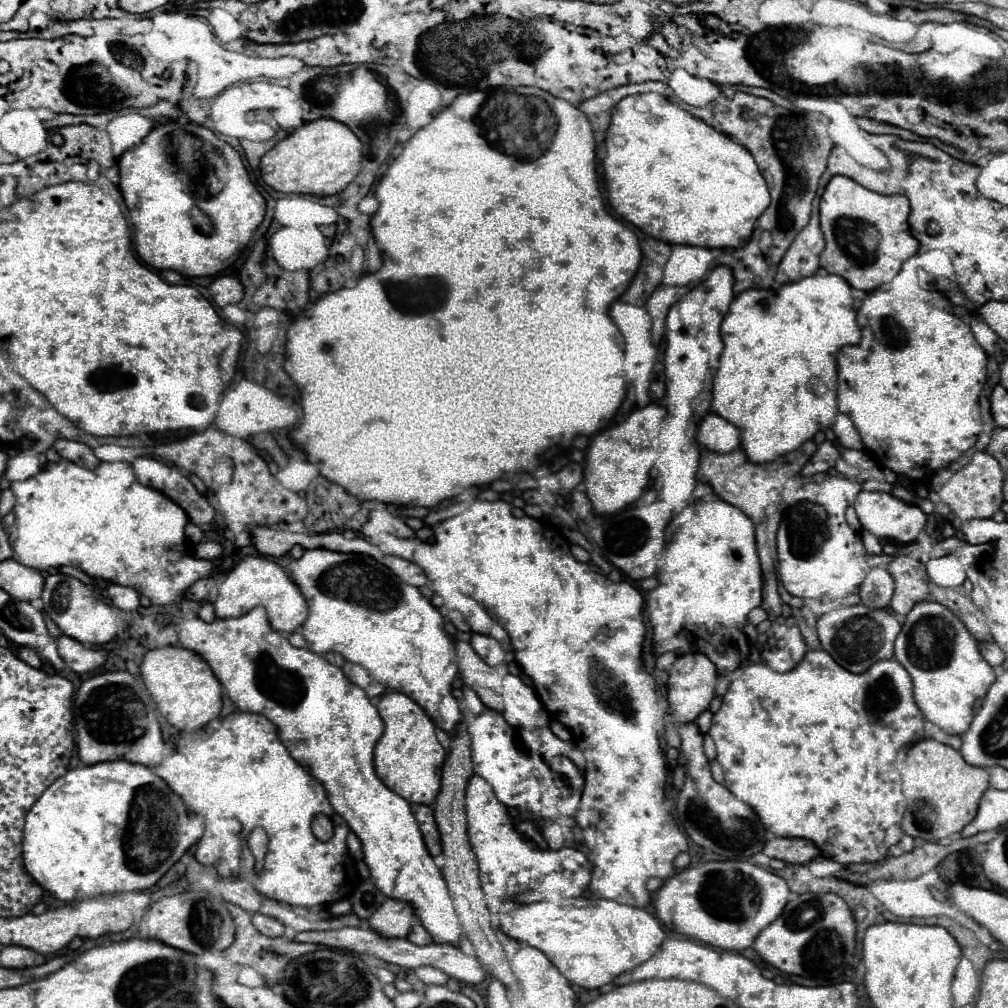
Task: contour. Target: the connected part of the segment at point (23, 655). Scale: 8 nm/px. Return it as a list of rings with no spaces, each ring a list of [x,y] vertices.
[[[21,648],[19,658],[21,658],[23,662],[27,662],[29,666],[33,666],[33,668],[41,668],[41,656],[39,656],[33,648]]]

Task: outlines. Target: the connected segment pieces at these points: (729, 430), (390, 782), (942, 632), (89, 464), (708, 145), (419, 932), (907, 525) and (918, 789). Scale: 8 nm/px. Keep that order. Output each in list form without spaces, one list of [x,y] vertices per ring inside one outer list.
[[[713,412],[703,418],[697,430],[699,446],[717,452],[731,452],[739,448],[739,436],[741,436],[741,428],[737,424],[731,424],[729,420]]]
[[[401,692],[383,694],[377,708],[385,722],[385,732],[375,746],[375,772],[379,780],[411,804],[433,806],[441,788],[441,768],[447,756],[435,736],[435,724],[415,700]]]
[[[919,602],[907,614],[907,620],[903,622],[903,630],[895,640],[895,660],[913,678],[915,704],[919,706],[923,716],[933,724],[937,724],[947,734],[963,734],[971,726],[975,712],[983,704],[983,696],[987,694],[987,688],[995,682],[995,670],[983,660],[979,652],[979,642],[969,634],[965,624],[951,610],[947,610],[943,604],[937,602]]]
[[[61,438],[61,440],[55,442],[55,450],[59,452],[61,458],[65,458],[69,462],[75,462],[75,464],[79,464],[83,468],[93,470],[93,468],[99,466],[99,460],[95,458],[93,450],[87,444],[83,444],[83,442]]]
[[[661,94],[623,98],[613,108],[605,146],[609,204],[657,240],[739,248],[751,238],[755,220],[771,202],[767,182],[743,146]]]
[[[415,920],[413,922],[413,928],[411,928],[411,932],[409,932],[409,936],[407,936],[413,944],[429,944],[431,942],[431,936],[429,936],[429,932],[421,926],[421,922],[419,920]]]
[[[863,490],[855,502],[855,512],[865,530],[899,544],[913,542],[927,522],[919,506],[893,498],[887,492]]]
[[[923,738],[909,748],[907,760],[897,766],[903,782],[903,796],[907,798],[907,812],[903,818],[903,832],[913,838],[941,840],[957,834],[975,818],[979,800],[989,788],[989,772],[975,768],[963,756],[937,740]]]

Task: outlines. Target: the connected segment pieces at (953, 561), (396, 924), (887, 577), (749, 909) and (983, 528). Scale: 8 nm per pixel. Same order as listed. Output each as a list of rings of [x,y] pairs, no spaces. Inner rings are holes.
[[[955,554],[931,558],[925,564],[925,568],[933,582],[965,582],[965,578],[967,578],[967,574]]]
[[[387,898],[367,920],[369,926],[387,938],[405,938],[415,914],[407,902]]]
[[[871,568],[867,578],[861,584],[859,596],[867,608],[889,608],[895,584],[891,574],[885,568]]]
[[[701,862],[675,872],[663,882],[655,898],[657,918],[675,932],[723,950],[741,952],[755,942],[755,936],[779,916],[789,900],[783,878],[769,870],[741,862]]]
[[[993,518],[987,520],[967,520],[961,528],[961,538],[969,544],[983,544],[995,542],[1007,532],[1007,522],[995,522]]]

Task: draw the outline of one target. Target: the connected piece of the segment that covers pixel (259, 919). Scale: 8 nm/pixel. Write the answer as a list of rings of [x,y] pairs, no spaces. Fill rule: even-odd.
[[[253,914],[253,926],[265,936],[283,936],[285,934],[285,926],[279,920],[265,916],[265,914]]]

